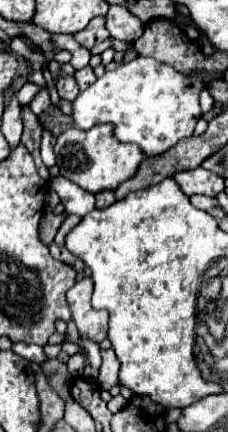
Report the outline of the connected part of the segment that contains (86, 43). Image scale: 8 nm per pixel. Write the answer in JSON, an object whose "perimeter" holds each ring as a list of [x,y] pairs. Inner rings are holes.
{"perimeter":[[[98,16],[98,18],[90,20],[90,24],[88,24],[84,30],[80,30],[80,32],[76,32],[76,34],[72,34],[72,36],[76,38],[78,44],[82,44],[84,48],[90,50],[92,46],[100,44],[102,40],[106,40],[106,38],[110,36],[105,27],[105,17]]]}

